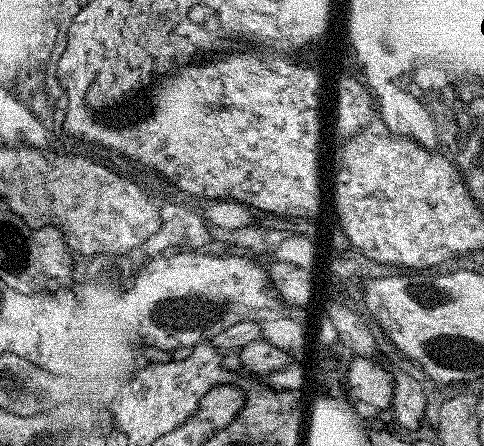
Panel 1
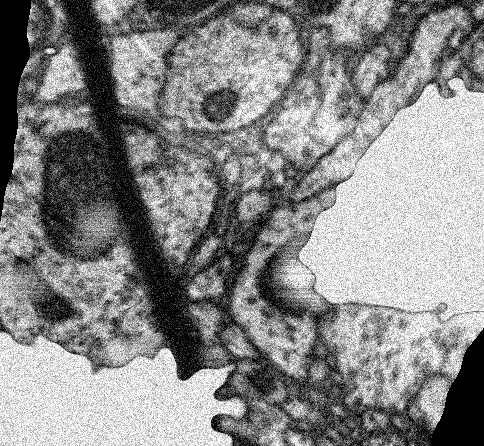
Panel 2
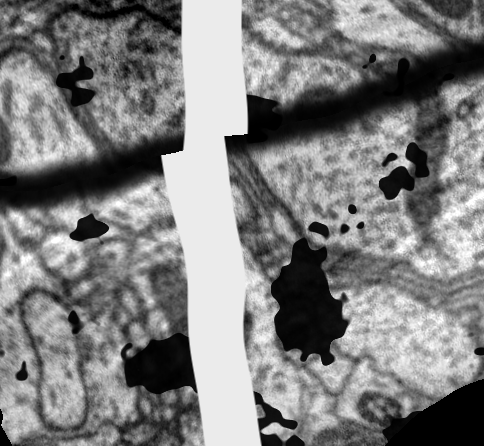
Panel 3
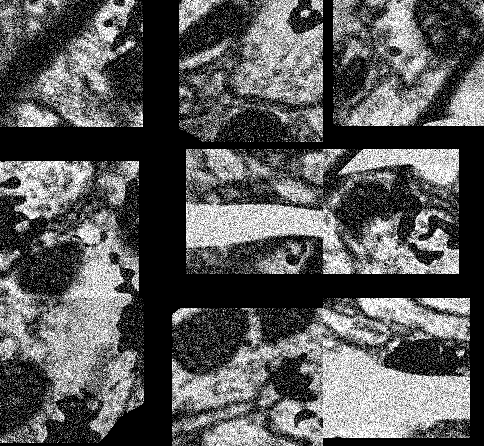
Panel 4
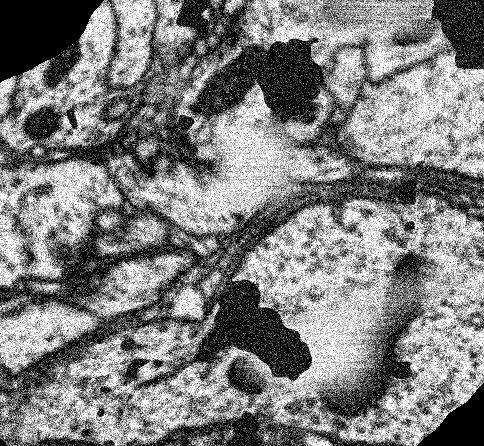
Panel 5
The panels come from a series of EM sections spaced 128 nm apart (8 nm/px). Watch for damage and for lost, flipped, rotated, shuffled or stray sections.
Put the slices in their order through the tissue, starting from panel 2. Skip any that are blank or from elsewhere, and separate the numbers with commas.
2, 4, 1, 3, 5

